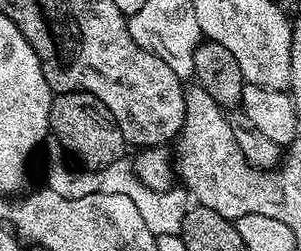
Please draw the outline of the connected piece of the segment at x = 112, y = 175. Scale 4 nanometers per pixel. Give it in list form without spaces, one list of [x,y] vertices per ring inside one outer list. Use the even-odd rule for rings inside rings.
[[[65,156],[54,158],[48,165],[46,175],[46,187],[57,192],[62,199],[84,199],[86,195],[92,194],[120,194],[126,195],[128,199],[133,200],[134,207],[142,215],[142,221],[146,227],[150,228],[152,234],[178,235],[181,231],[182,220],[185,218],[186,211],[190,207],[190,195],[182,187],[177,188],[175,192],[168,190],[166,192],[156,192],[146,187],[137,177],[136,168],[131,160],[120,158],[104,168],[89,169],[73,165]]]

